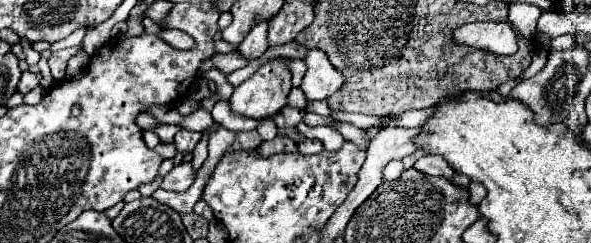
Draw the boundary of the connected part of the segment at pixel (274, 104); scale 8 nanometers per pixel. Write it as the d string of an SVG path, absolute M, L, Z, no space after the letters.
M270 59L258 67L258 71L238 85L230 97L234 113L252 119L264 119L276 115L284 105L292 89L292 73L282 59Z

